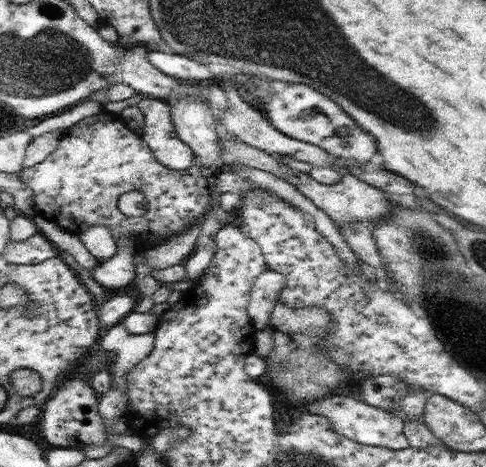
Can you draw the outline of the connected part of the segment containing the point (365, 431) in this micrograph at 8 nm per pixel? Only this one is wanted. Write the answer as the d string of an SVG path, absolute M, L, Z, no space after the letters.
M330 395L326 399L320 399L316 403L308 403L308 405L302 405L306 409L306 413L312 413L312 415L324 415L324 419L328 419L328 423L332 423L334 431L342 437L348 437L352 441L358 441L362 445L378 445L378 447L386 447L386 449L406 449L410 447L406 437L404 437L404 421L400 417L396 417L394 413L388 413L384 409L376 409L376 407L370 407L366 403L362 403L360 399L352 399L352 397L346 397L346 395Z

